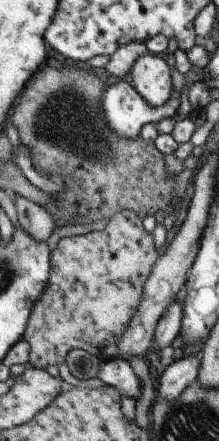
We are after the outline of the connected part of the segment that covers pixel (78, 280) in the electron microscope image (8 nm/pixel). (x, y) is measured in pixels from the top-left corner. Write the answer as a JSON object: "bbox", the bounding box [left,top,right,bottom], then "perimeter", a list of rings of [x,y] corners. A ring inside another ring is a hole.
{"bbox":[22,210,158,370],"perimeter":[[[119,210],[109,217],[103,230],[62,237],[50,251],[46,288],[32,305],[22,333],[29,344],[28,366],[42,370],[47,365],[58,366],[71,350],[85,350],[99,361],[112,356],[136,312],[145,280],[158,256],[151,233],[143,231],[141,217],[129,210]]]}

